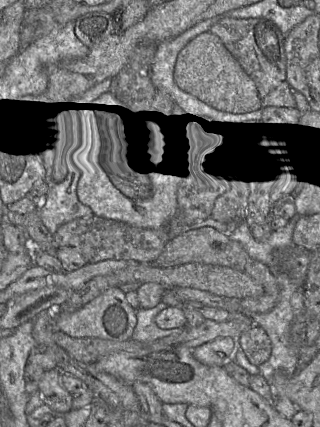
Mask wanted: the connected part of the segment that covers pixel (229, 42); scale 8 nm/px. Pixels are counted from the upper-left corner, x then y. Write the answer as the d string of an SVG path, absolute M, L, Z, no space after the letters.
M225 18L213 25L209 32L220 38L254 81L268 111L299 112L293 89L287 81L285 36L274 22L265 18Z

